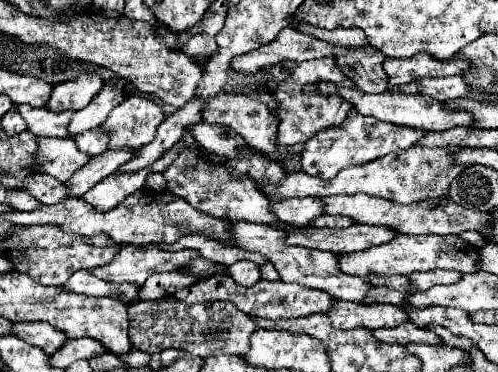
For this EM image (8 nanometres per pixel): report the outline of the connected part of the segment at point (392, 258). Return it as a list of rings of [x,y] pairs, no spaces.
[[[396,235],[390,243],[376,245],[372,249],[360,251],[360,253],[342,253],[338,255],[340,269],[348,275],[358,275],[366,277],[368,273],[378,273],[378,275],[410,275],[414,271],[432,271],[432,269],[454,269],[460,273],[476,273],[480,269],[480,253],[474,245],[464,241],[462,237],[436,237],[436,235]]]

